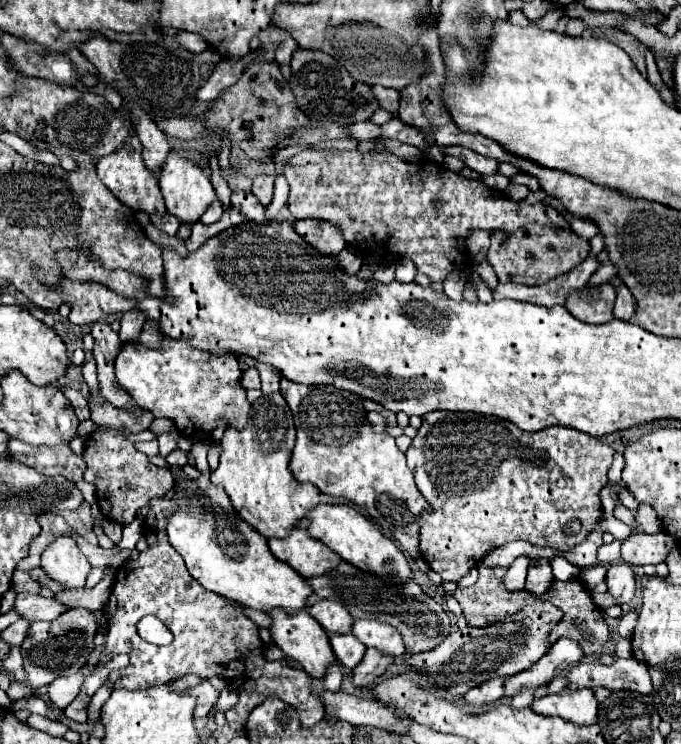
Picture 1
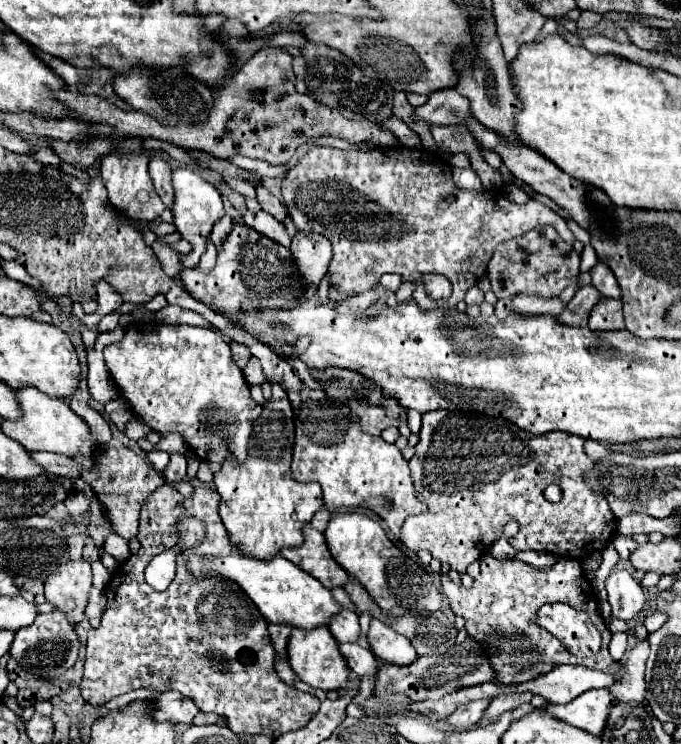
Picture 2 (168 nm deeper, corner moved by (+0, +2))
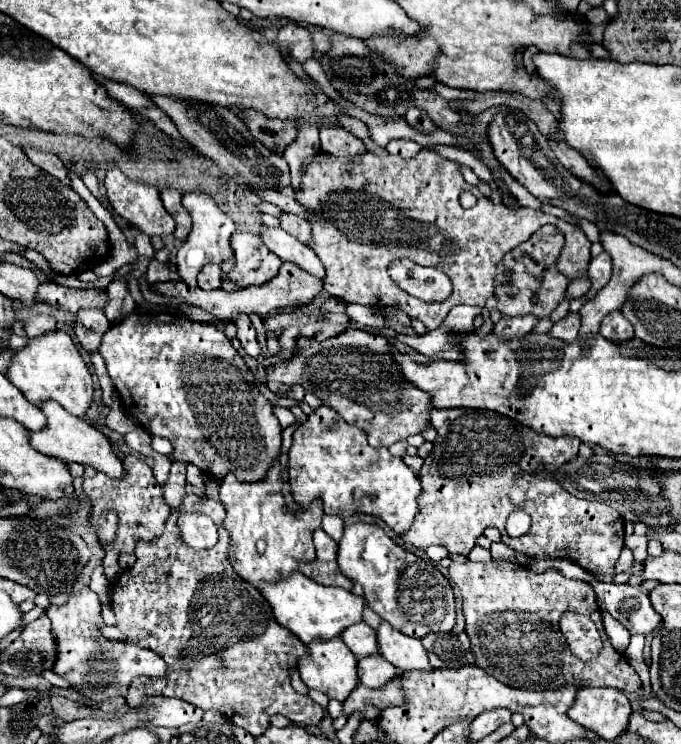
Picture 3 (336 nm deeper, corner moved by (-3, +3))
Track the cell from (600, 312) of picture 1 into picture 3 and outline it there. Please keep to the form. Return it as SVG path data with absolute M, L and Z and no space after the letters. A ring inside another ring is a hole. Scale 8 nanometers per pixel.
M614 310L612 314L604 316L602 334L604 334L604 338L608 338L612 342L620 342L620 340L634 338L634 328L632 328L630 320L626 320L620 310Z

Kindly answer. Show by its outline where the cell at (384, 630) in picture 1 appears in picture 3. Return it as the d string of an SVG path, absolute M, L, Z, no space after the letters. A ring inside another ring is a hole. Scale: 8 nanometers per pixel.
M382 622L376 630L378 638L378 652L384 656L390 664L396 668L408 672L408 670L432 670L428 662L428 654L418 638L410 638L396 628L392 628L388 622Z

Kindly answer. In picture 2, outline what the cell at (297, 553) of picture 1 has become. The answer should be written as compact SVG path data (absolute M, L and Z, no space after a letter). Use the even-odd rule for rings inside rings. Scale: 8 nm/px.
M311 525L303 527L303 535L305 535L305 543L301 547L283 549L281 557L289 559L299 569L307 571L311 577L321 581L327 589L345 585L345 581L349 581L349 575L331 557L327 543L325 543L325 535L315 531Z

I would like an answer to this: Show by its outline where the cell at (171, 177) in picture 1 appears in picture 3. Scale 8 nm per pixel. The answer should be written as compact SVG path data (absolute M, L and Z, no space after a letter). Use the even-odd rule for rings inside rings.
M204 192L184 194L182 204L188 210L188 214L192 216L192 230L186 236L184 244L180 246L180 250L176 254L176 270L178 270L182 282L186 282L190 288L196 288L196 276L202 270L204 264L208 264L208 262L220 264L222 260L232 256L230 236L234 234L236 226L234 226L232 218L220 210L216 200L212 196L208 196L208 194L204 194Z

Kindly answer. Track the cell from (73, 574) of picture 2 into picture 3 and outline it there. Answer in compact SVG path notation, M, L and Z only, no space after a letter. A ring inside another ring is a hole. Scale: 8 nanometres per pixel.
M82 588L80 592L70 594L64 606L50 606L46 614L52 620L52 630L58 640L58 662L54 666L54 672L58 676L64 676L88 698L102 702L112 696L126 696L132 678L164 676L164 660L156 652L106 640L100 634L100 626L104 624L100 616L100 600L90 588Z

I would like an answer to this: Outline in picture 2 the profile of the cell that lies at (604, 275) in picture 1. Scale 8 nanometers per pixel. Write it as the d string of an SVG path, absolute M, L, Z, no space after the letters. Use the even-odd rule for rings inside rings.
M593 285L581 287L575 297L565 305L565 309L561 311L561 315L557 317L559 323L563 325L577 325L577 327L587 327L587 319L589 313L593 309L593 305L597 305L599 301L599 291Z

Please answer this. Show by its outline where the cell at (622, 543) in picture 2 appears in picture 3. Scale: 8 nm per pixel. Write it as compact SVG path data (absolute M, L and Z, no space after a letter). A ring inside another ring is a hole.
M636 534L626 536L626 546L634 552L634 560L636 560L636 562L644 562L644 560L646 560L646 556L648 556L646 544L648 544L646 536L636 536Z

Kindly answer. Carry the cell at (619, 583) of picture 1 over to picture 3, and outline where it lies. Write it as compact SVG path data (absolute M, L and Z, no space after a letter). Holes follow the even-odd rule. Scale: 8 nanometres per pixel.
M592 582L592 586L596 590L600 608L622 622L630 634L650 634L654 628L658 628L660 616L654 612L648 594L640 588L616 582Z

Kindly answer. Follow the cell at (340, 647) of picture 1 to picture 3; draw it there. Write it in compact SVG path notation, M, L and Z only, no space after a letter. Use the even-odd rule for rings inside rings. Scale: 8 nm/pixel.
M380 654L358 658L358 678L368 688L384 686L396 674L398 670L388 660L384 660Z

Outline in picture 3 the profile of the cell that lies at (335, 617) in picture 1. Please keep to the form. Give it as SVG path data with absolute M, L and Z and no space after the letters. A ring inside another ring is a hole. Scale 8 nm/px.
M356 622L356 624L348 626L340 634L340 638L354 652L354 656L360 658L360 656L370 656L370 654L378 652L378 648L376 648L376 636L374 634L376 632L366 622Z

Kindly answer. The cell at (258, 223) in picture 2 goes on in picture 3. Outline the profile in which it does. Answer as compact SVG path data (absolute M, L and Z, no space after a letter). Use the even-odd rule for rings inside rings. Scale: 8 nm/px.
M260 226L260 238L262 242L282 260L294 262L300 268L304 268L306 272L316 274L318 278L324 278L324 266L320 264L318 256L300 240L296 240L294 236L290 236L288 232L284 232L280 226Z

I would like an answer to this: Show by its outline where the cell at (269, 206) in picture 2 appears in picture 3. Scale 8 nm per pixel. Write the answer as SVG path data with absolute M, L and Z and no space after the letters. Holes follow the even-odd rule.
M282 212L282 216L278 216L280 220L280 226L284 230L288 230L288 234L296 236L298 240L302 240L304 244L308 244L310 236L308 236L308 220L296 216L296 214L290 214L290 212Z

